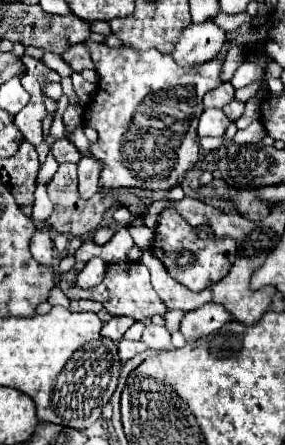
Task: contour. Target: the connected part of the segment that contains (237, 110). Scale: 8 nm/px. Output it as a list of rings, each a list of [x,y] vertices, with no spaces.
[[[234,99],[234,101],[230,101],[230,103],[224,107],[224,113],[230,117],[230,121],[236,121],[236,119],[244,113],[244,103],[238,101],[238,99]]]

